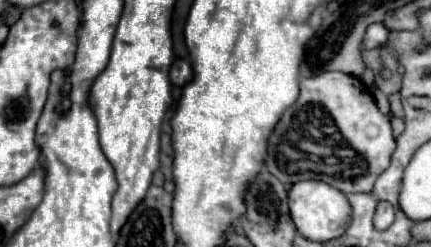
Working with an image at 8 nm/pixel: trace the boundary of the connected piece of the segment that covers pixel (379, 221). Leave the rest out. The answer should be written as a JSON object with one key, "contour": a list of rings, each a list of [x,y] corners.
{"contour":[[[380,202],[378,210],[376,210],[376,216],[374,216],[374,228],[376,230],[386,230],[394,222],[394,212],[396,212],[396,208],[392,204]]]}

